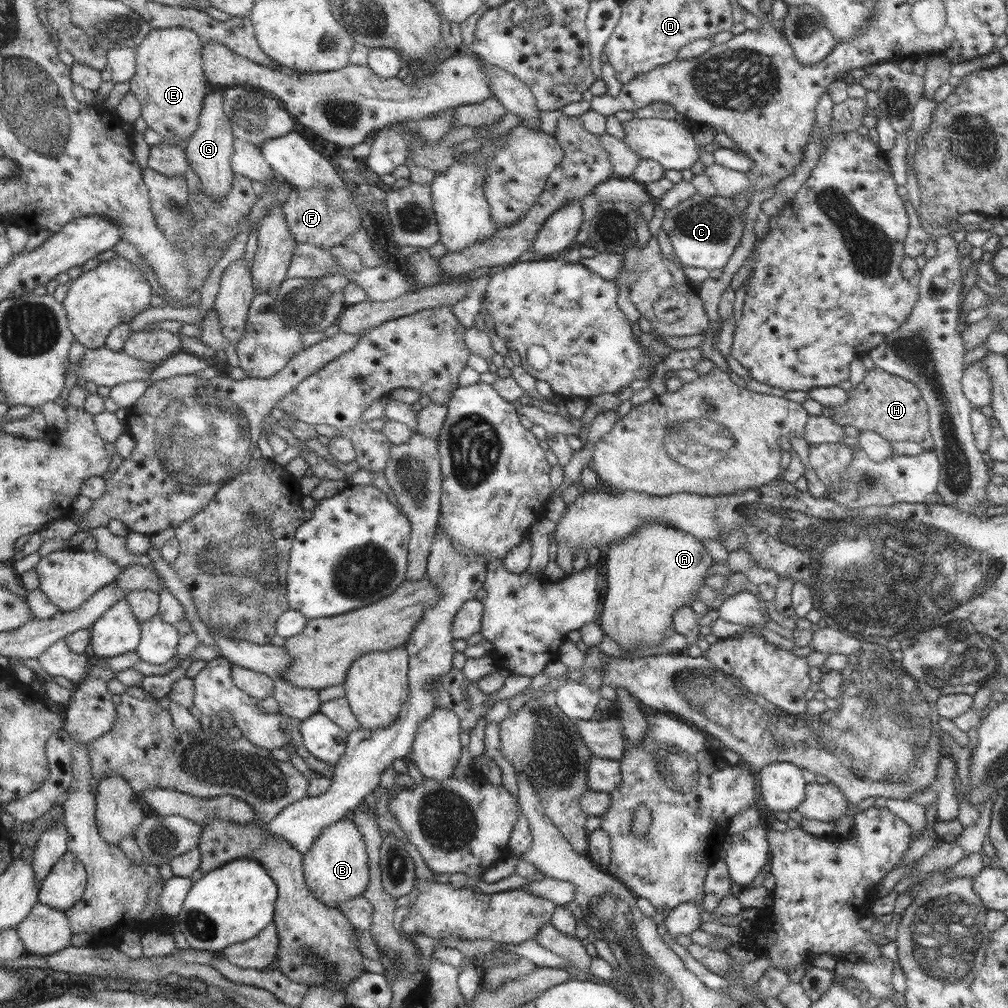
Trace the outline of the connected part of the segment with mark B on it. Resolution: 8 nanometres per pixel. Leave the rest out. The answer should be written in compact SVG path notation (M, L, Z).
M345 817L328 824L303 854L303 868L307 888L328 907L361 895L368 884L368 853L357 824Z

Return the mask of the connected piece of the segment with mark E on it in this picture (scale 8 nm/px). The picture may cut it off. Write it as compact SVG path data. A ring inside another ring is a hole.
M169 27L162 29L149 29L148 33L144 36L144 39L136 46L135 56L134 56L134 73L133 76L128 80L130 91L135 96L137 102L140 105L140 117L144 120L147 128L157 133L162 138L163 143L175 145L177 142L186 141L189 136L193 134L197 129L197 116L200 116L199 110L203 107L205 94L207 94L207 82L203 78L203 73L201 72L203 51L201 46L199 46L200 37L196 32L191 29L181 28L181 27Z

